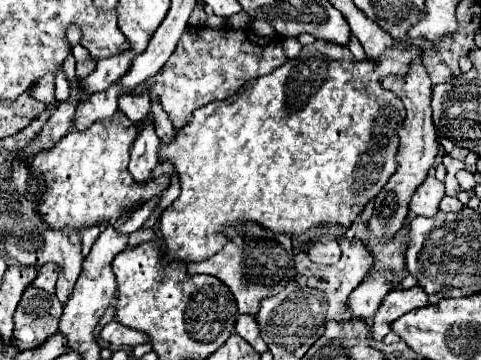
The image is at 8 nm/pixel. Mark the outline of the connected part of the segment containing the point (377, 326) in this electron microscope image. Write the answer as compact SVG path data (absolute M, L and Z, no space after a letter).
M416 286L416 288L410 288L410 290L392 290L388 292L388 296L382 300L380 308L376 310L374 314L374 322L372 322L372 338L374 340L382 340L388 332L390 332L390 324L416 310L416 308L422 308L428 304L428 294Z

